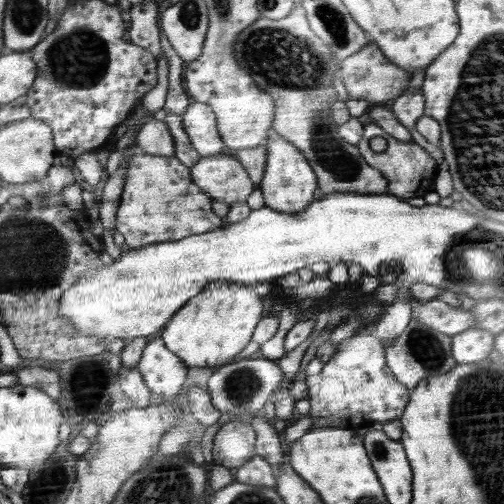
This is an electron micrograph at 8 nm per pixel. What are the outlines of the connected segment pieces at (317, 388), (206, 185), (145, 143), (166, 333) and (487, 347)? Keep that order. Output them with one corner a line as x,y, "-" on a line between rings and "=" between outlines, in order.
359,333
341,342
338,352
326,362
320,374
308,375
305,378
308,386
307,399
310,402
310,411
307,416
315,421
313,426
338,426
346,429
369,428
374,422
385,423
399,419
408,404
408,388
401,383
386,361
386,348
374,335
=
230,154
200,157
191,167
191,179
212,199
232,205
245,202
258,188
254,185
238,159
=
155,119
146,122
138,131
135,140
143,153
166,157
175,155
174,140
164,122
=
212,281
198,293
192,300
188,301
182,309
175,313
175,317
168,322
166,328
159,337
166,343
168,350
175,351
177,355
189,367
214,368
230,363
230,360
250,342
254,326
259,325
262,318
264,302
262,297
256,294
253,285
245,285
234,281
=
478,328
466,329
455,334
452,340
452,354
459,363
478,363
492,352
495,335

